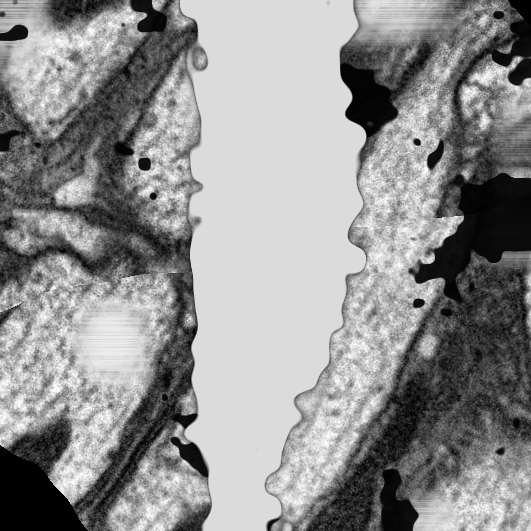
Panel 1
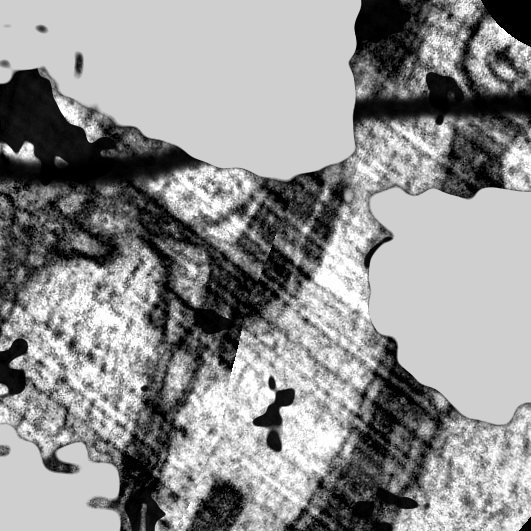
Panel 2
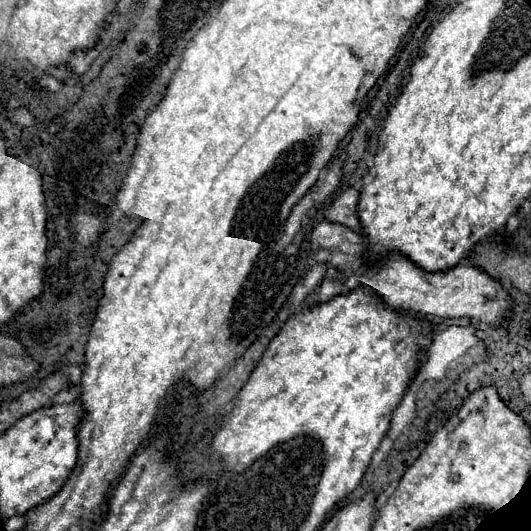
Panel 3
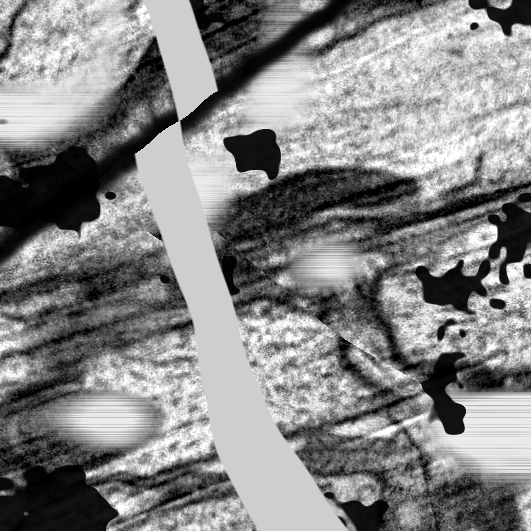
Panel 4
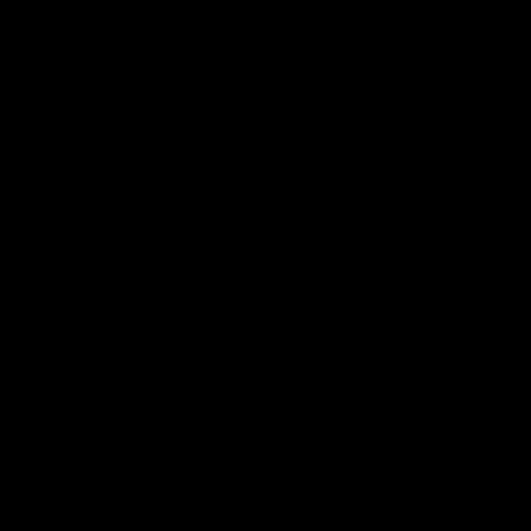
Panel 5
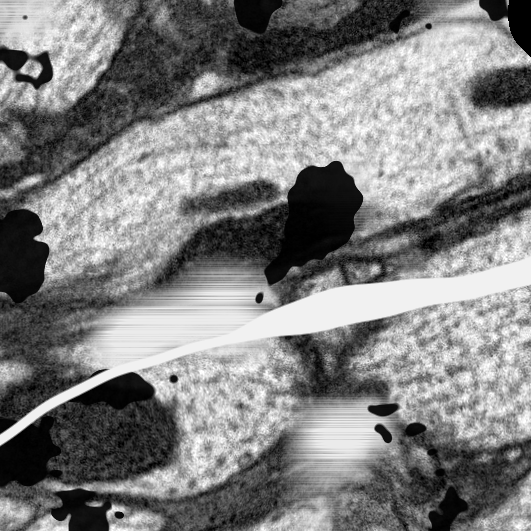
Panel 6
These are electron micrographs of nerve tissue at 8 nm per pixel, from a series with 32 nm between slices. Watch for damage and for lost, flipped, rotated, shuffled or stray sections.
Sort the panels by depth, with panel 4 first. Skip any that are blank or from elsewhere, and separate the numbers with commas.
4, 3, 1, 6, 2

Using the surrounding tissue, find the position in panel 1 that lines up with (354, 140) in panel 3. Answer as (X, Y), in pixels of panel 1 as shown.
(179, 377)

